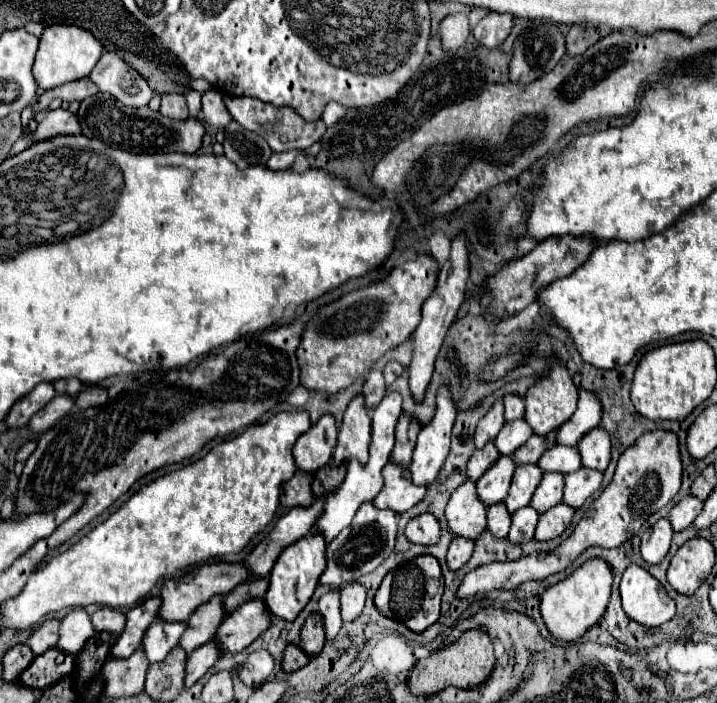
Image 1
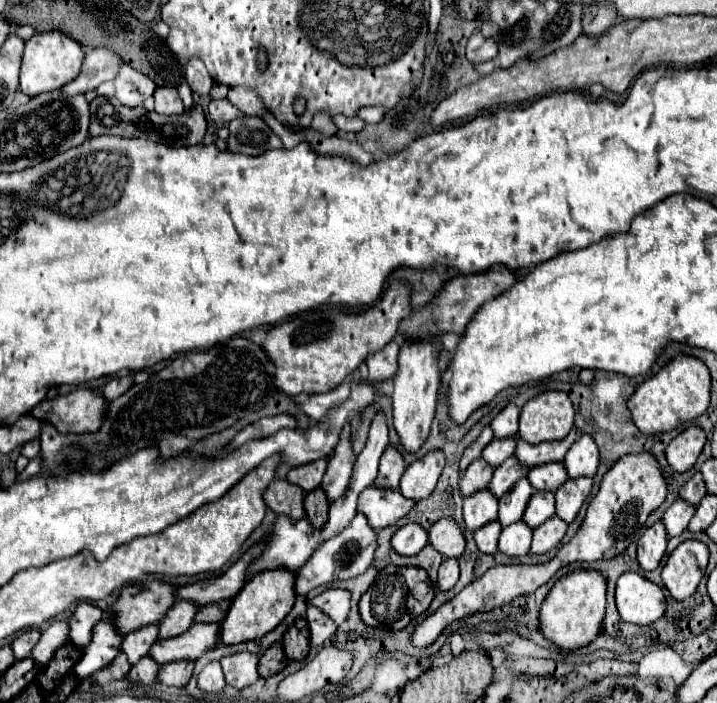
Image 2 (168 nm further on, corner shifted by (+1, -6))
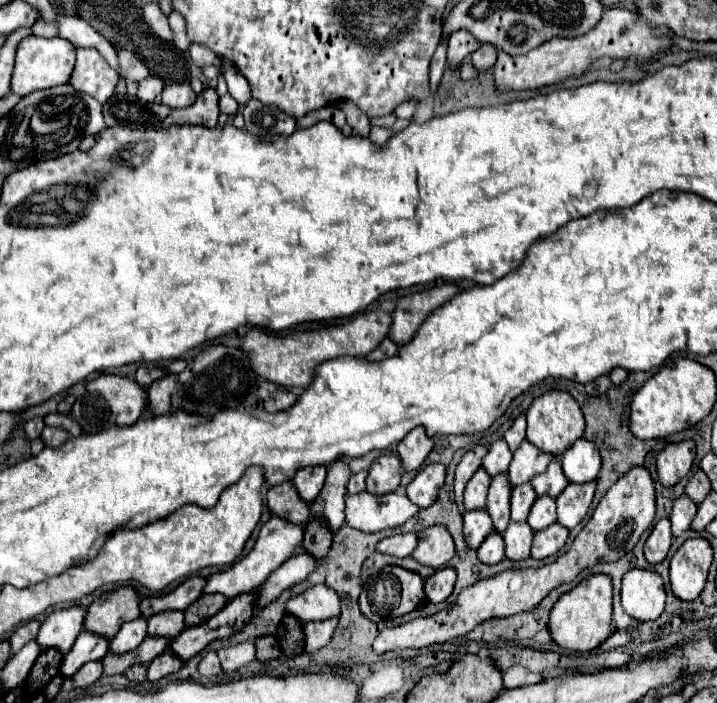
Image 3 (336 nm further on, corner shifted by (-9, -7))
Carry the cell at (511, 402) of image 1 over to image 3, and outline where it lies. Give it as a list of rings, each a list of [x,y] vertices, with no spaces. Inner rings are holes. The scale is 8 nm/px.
[[[520,414],[520,416],[514,420],[514,424],[510,426],[510,430],[504,434],[504,440],[506,440],[508,448],[510,448],[512,452],[516,452],[516,448],[524,442],[524,438],[526,438],[526,416]]]

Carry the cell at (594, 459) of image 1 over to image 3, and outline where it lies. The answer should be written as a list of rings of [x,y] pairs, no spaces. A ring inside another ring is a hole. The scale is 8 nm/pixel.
[[[580,438],[562,456],[562,470],[564,470],[566,478],[574,484],[586,484],[586,482],[596,480],[596,476],[600,472],[600,464],[602,464],[602,460],[600,460],[598,448],[586,438]]]

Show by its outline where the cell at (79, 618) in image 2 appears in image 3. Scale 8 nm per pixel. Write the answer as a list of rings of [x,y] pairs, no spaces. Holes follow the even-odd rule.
[[[70,606],[64,610],[54,610],[40,626],[36,642],[42,650],[56,648],[58,652],[68,652],[76,640],[76,636],[84,628],[86,608]]]

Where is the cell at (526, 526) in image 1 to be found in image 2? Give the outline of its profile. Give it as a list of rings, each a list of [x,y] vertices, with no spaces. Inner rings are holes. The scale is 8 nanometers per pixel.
[[[518,521],[502,529],[498,551],[502,551],[504,555],[528,555],[530,543],[532,543],[532,529],[524,521]]]

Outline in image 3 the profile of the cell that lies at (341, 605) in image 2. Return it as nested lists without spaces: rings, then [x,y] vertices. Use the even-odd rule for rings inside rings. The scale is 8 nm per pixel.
[[[316,584],[308,590],[304,590],[298,596],[292,596],[286,602],[286,612],[292,616],[298,616],[300,622],[308,622],[308,620],[326,620],[326,618],[334,618],[340,614],[340,596],[326,584]]]

